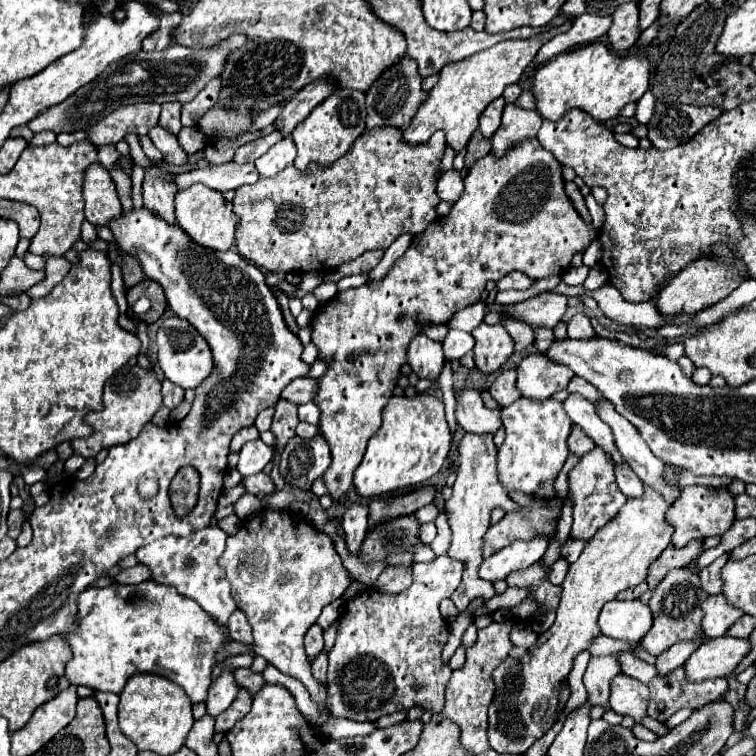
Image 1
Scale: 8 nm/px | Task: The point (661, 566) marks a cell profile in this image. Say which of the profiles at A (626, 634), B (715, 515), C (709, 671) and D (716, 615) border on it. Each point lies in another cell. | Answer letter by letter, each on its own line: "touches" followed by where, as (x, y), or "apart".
A: touches (627, 600)
B: touches (684, 546)
C: apart
D: apart

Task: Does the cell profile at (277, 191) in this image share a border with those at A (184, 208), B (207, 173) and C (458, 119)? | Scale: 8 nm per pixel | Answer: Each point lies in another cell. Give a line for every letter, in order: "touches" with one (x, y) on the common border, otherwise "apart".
A: touches (238, 222)
B: touches (247, 183)
C: touches (427, 141)

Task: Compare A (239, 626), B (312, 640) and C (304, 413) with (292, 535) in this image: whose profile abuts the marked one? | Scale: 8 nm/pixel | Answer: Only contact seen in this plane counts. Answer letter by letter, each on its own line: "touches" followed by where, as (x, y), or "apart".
A: touches (248, 623)
B: touches (303, 643)
C: apart

